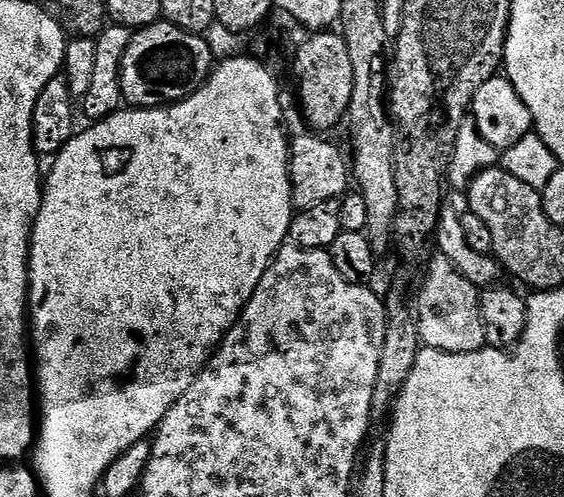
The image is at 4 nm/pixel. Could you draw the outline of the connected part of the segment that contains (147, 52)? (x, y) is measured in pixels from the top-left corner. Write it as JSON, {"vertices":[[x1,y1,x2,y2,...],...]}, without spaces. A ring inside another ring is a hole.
{"vertices":[[166,20,134,31,121,60,119,87,123,93,122,101,131,108,146,108,160,105,161,100,174,99,180,92,190,91,212,65,211,46,207,40,206,37,172,26]]}

